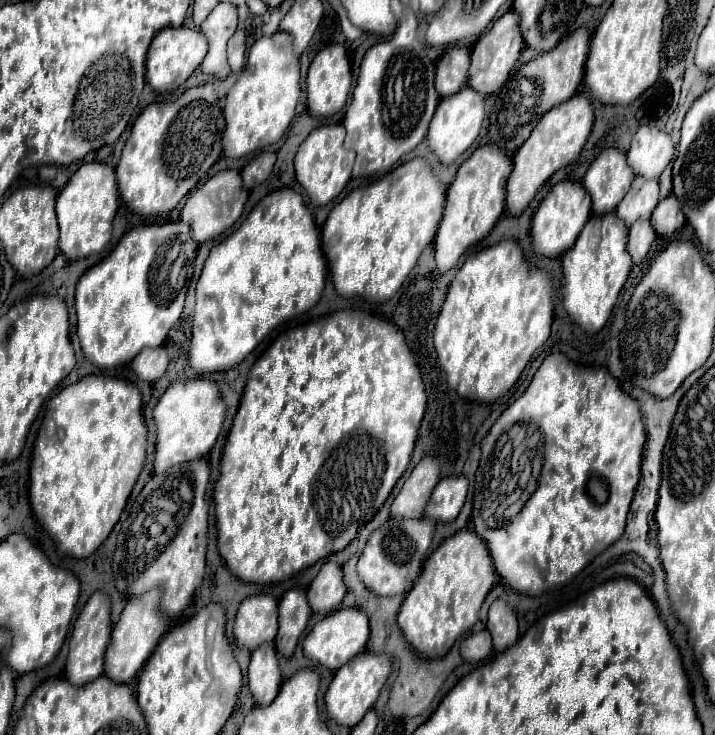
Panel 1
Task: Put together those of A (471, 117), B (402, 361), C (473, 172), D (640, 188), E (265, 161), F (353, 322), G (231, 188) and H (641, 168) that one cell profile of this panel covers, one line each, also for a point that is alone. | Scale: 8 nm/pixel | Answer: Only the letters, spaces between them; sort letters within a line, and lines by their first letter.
A
B F
C
D
E
G
H

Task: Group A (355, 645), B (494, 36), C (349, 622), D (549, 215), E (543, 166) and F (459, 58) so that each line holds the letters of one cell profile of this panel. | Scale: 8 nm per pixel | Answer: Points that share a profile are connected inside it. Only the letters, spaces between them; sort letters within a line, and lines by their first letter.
A C
B
D
E
F

